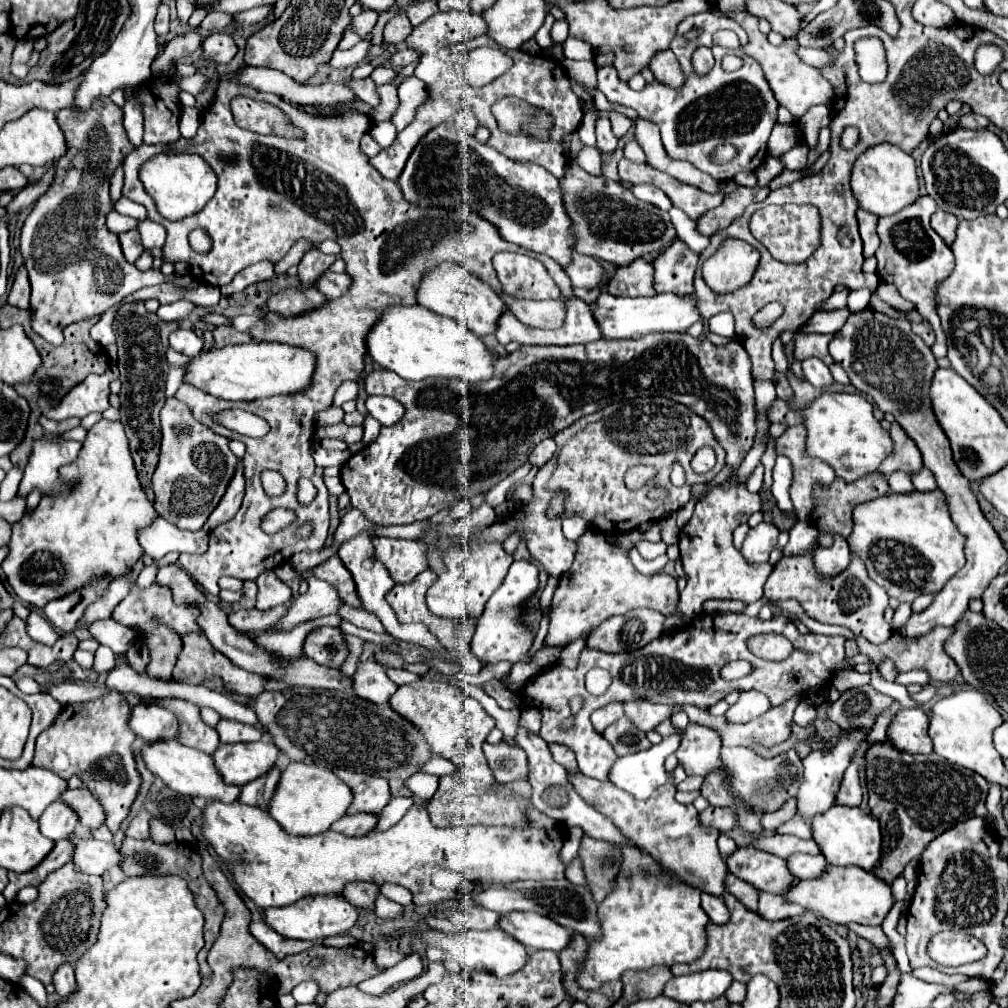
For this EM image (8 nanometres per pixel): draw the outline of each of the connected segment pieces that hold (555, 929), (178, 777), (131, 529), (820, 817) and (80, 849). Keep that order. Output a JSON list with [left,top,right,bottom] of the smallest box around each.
[[498,912,570,952],[142,740,240,802],[2,418,158,608],[810,804,880,870],[68,834,120,876]]

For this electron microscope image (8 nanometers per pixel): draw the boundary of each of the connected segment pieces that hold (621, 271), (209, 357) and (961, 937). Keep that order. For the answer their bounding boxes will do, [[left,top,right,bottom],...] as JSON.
[[606,258,652,296],[184,342,314,400],[928,932,986,966]]

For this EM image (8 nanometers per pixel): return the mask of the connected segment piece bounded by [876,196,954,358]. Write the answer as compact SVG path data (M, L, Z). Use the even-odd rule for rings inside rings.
M920 196L914 204L906 206L904 210L878 218L878 236L880 248L876 250L878 258L878 276L882 282L892 282L902 298L916 304L916 310L932 324L936 332L936 344L932 352L936 358L946 356L946 334L940 326L940 316L936 312L936 294L940 282L944 282L954 270L954 254L944 244L944 240L932 230L930 216L936 212L936 202L930 196Z

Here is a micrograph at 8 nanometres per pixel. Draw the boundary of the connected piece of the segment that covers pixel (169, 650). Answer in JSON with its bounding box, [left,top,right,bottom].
[144,624,182,680]

